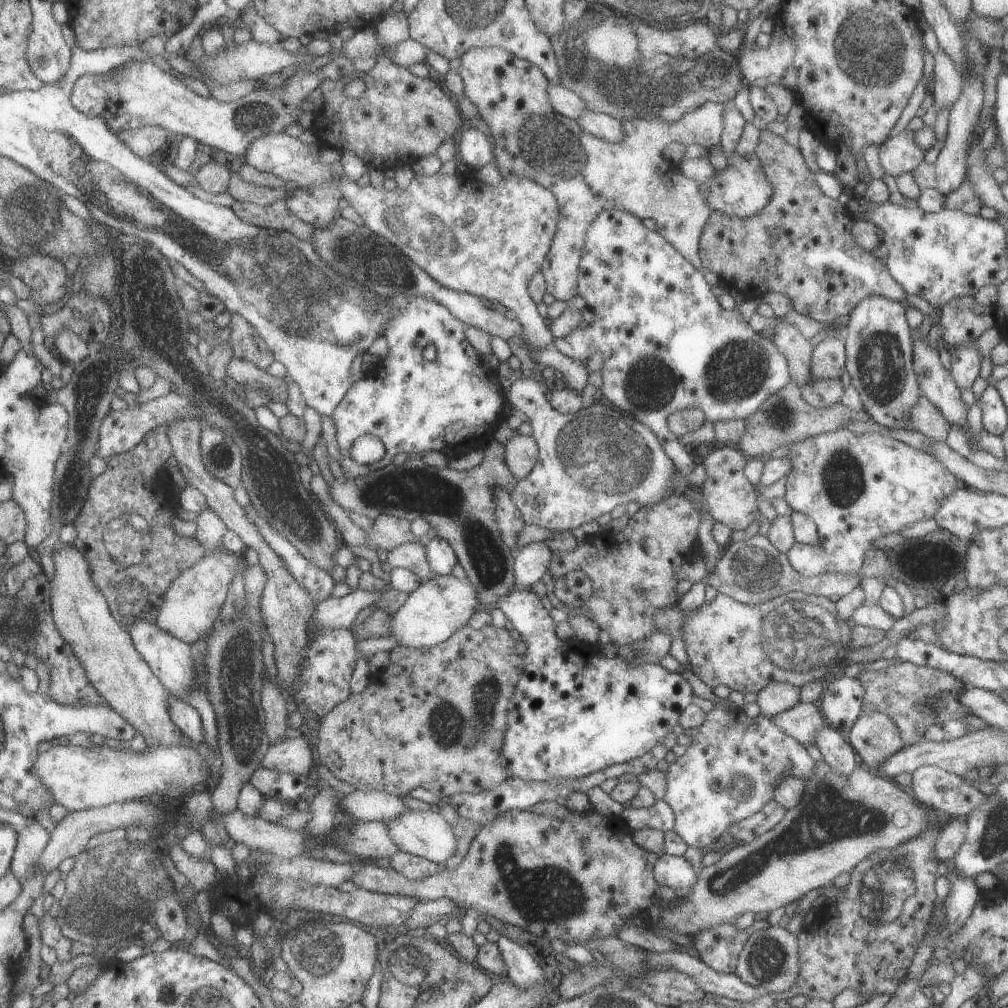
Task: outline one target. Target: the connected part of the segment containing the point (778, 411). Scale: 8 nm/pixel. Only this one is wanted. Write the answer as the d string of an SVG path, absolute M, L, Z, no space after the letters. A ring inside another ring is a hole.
M788 381L788 384L756 407L752 420L752 423L747 426L748 429L745 430L745 439L740 442L740 447L750 457L764 458L780 446L791 446L797 439L807 439L820 433L835 431L852 421L868 422L872 418L865 410L851 410L841 402L826 408L810 406L802 398L800 385L797 382Z

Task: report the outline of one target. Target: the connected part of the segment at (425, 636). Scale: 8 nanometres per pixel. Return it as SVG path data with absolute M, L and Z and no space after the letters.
M438 575L421 584L392 615L389 622L389 632L386 636L393 636L398 639L398 645L407 649L423 649L438 644L454 634L460 627L463 627L475 613L474 607L480 604L480 599L473 584L466 579L457 579L454 575Z

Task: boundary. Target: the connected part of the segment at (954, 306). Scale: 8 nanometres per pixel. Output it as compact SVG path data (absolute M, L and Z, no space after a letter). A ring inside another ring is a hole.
M971 296L954 297L943 306L941 337L952 346L978 339L992 326L995 326L993 309L987 309Z

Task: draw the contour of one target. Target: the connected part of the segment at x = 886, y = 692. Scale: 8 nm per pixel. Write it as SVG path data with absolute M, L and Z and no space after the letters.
M904 662L878 671L862 672L856 678L860 679L864 687L861 706L863 714L884 713L889 716L899 728L901 739L906 747L914 744L912 726L916 728L916 732L922 734L931 724L943 720L961 719L971 714L957 701L959 694L970 687L946 671Z

